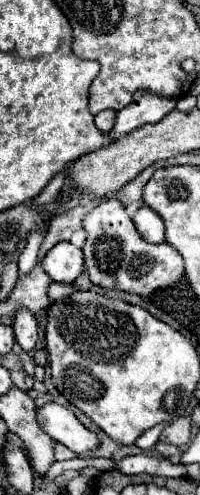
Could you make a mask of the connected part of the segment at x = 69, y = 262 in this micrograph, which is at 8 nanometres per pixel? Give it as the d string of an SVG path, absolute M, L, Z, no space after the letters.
M66 241L58 243L48 251L48 255L42 257L40 265L54 283L74 283L84 271L82 249Z

